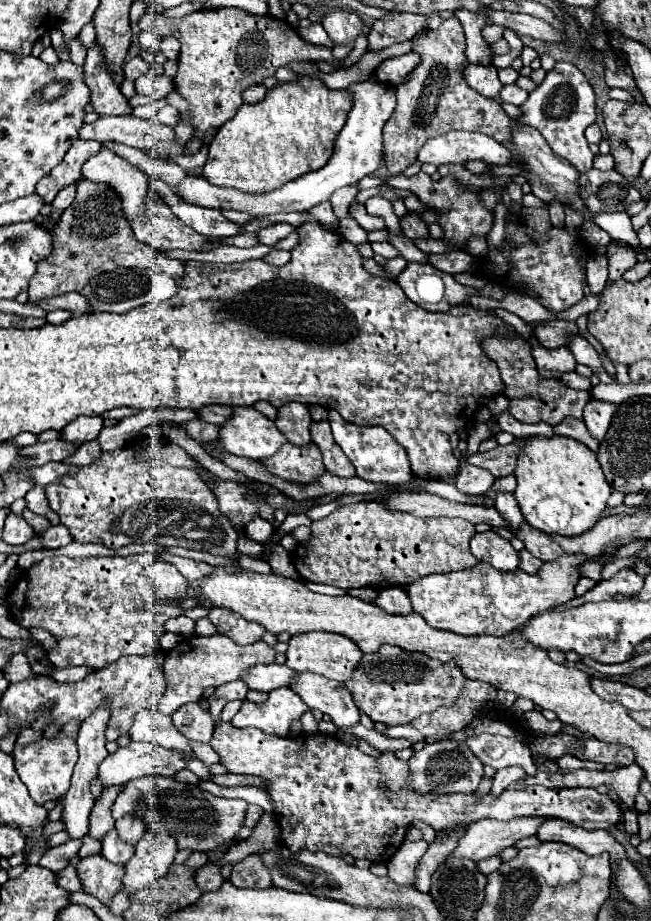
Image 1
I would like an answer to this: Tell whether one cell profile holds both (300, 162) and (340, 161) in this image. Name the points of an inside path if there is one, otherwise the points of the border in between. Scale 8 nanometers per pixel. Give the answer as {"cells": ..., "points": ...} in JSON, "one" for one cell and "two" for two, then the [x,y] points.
{"cells":"two","points":[[273,191],[306,173],[310,173],[310,171],[316,171],[316,169],[321,169],[326,165],[332,156],[336,137],[346,122]]}

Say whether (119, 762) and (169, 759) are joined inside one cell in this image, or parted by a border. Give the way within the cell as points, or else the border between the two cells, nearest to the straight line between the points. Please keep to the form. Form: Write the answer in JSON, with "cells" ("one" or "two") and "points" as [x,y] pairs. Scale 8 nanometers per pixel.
{"cells":"one","points":[[144,761]]}

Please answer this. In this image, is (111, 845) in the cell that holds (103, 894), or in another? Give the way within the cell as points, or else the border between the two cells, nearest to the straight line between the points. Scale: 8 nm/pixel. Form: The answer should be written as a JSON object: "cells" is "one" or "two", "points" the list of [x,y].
{"cells":"two","points":[[101,853],[106,859],[108,859],[108,861],[124,865]]}

